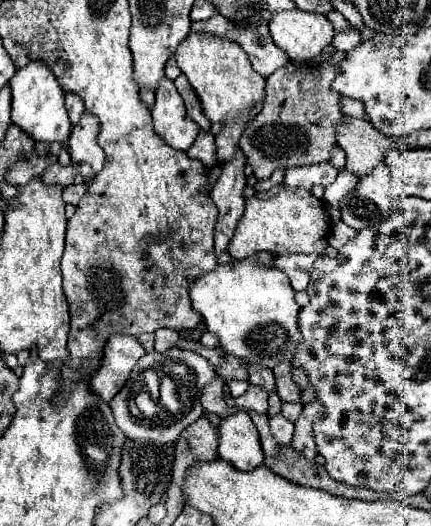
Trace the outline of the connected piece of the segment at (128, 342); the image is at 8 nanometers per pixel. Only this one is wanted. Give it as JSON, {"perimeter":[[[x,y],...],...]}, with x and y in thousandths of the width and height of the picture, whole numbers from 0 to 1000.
{"perimeter":[[[258,637],[239,663],[239,690],[211,713],[206,740],[253,766],[299,721],[313,690],[336,675],[327,652],[304,637]]]}

